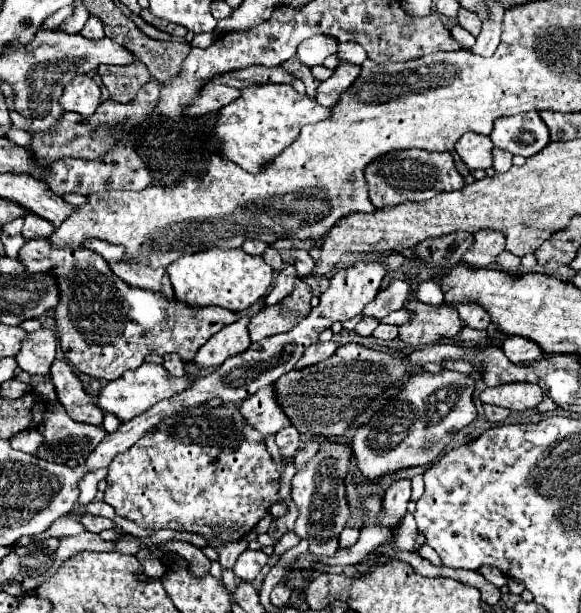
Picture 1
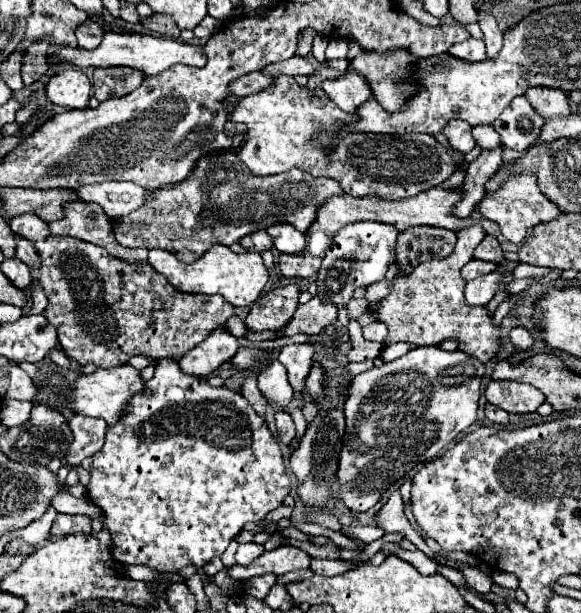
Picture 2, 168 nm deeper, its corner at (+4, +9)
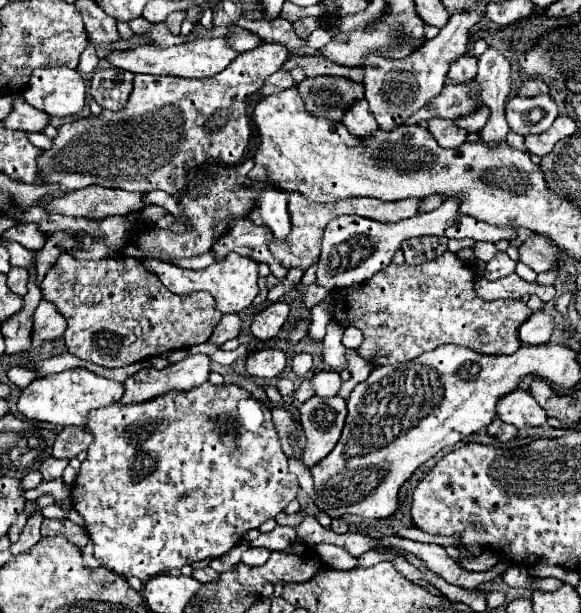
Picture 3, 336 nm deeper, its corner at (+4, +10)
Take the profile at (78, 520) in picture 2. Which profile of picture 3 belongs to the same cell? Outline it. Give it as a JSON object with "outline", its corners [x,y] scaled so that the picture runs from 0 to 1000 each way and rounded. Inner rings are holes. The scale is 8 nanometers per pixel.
{"outline":[[[110,847],[110,860],[107,860],[103,869],[107,869],[117,883],[124,883],[127,889],[134,889],[134,892],[145,892],[145,889],[155,883],[155,876],[148,873],[148,863],[138,860],[138,856],[131,856],[131,853],[124,853],[120,847]]]}

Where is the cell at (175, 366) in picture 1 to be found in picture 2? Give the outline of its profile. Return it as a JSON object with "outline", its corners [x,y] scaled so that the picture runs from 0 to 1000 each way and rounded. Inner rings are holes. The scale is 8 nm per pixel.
{"outline":[[[293,584],[272,591],[265,617],[251,623],[251,636],[258,643],[231,643],[217,675],[186,695],[172,741],[158,744],[148,806],[179,838],[179,858],[193,874],[196,914],[220,923],[248,920],[275,936],[310,933],[320,923],[344,930],[389,897],[423,852],[448,852],[461,835],[485,825],[503,799],[503,783],[485,757],[482,724],[413,639],[389,630],[365,633],[348,617],[313,610],[310,597]],[[293,630],[313,633],[327,662],[293,662],[286,649]]]}

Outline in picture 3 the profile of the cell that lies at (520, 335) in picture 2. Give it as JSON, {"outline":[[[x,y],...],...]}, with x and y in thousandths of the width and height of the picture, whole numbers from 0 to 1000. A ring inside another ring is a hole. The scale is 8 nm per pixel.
{"outline":[[[926,507],[919,514],[912,514],[895,540],[895,556],[905,563],[936,563],[947,556],[947,543],[954,533],[954,520],[950,514],[943,514],[940,507]]]}

